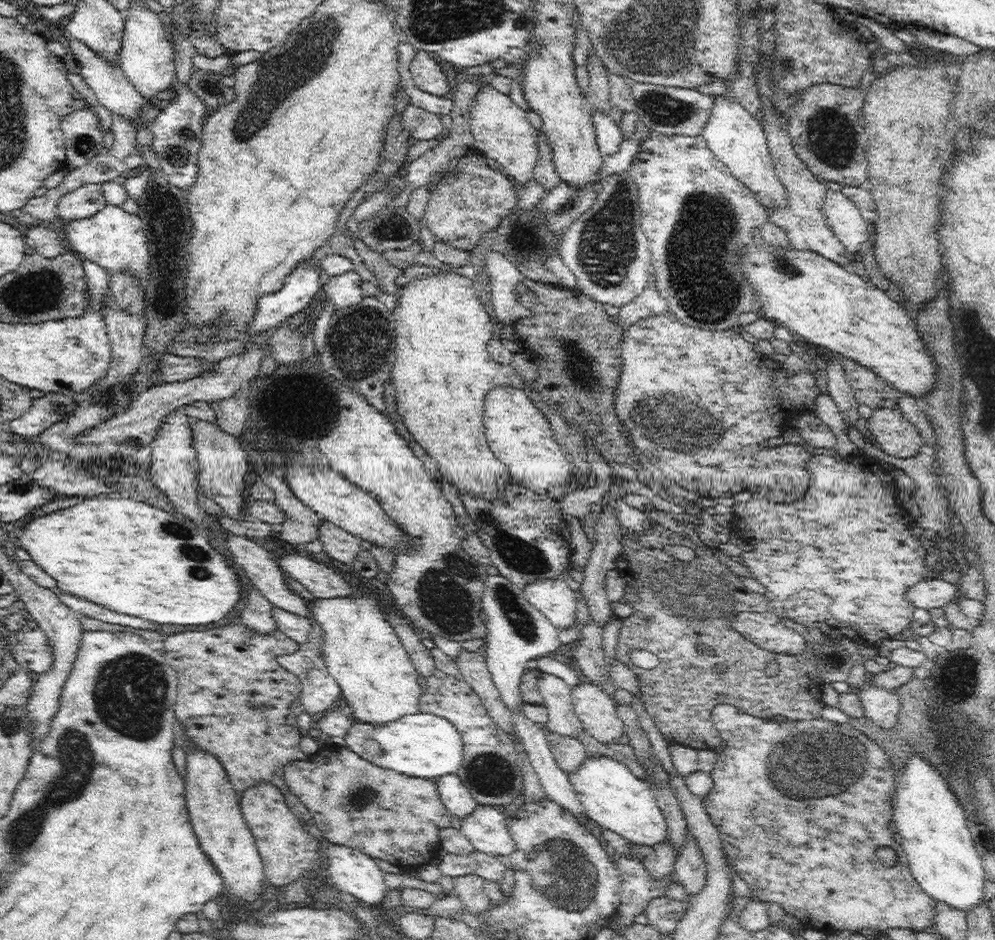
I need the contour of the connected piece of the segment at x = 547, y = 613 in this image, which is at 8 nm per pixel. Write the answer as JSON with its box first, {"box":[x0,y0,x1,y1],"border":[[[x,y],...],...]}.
{"box":[524,577,576,630],"border":[[[564,577],[560,580],[544,580],[524,588],[526,600],[542,613],[559,630],[566,630],[576,622],[575,591]]]}

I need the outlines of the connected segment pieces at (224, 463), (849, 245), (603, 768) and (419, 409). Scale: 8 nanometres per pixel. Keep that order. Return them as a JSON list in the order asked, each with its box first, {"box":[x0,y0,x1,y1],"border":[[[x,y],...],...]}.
[{"box":[189,418,248,514],"border":[[[189,418],[192,435],[192,449],[197,453],[199,468],[198,482],[200,489],[206,496],[217,502],[223,512],[240,514],[245,512],[242,508],[242,490],[244,490],[243,478],[248,470],[246,461],[247,452],[241,447],[240,436],[226,431],[215,419],[202,420]]]},{"box":[823,189,870,256],"border":[[[828,189],[823,213],[836,236],[846,245],[848,256],[859,256],[860,246],[870,238],[868,222],[862,216],[860,208],[842,191]]]},{"box":[568,758,667,852],"border":[[[587,758],[576,774],[568,774],[574,789],[584,805],[586,814],[602,829],[610,830],[625,838],[631,845],[647,852],[667,842],[666,815],[657,797],[643,780],[634,776],[623,764],[611,758]]]},{"box":[391,272,523,504],"border":[[[448,272],[444,276],[438,276],[438,278],[422,278],[422,280],[416,280],[408,284],[403,291],[403,295],[399,296],[399,302],[396,309],[393,311],[396,319],[396,342],[397,346],[395,348],[396,356],[393,360],[393,367],[391,370],[392,383],[395,390],[396,396],[396,411],[400,418],[403,419],[405,426],[410,433],[410,436],[416,441],[419,442],[424,448],[425,452],[430,454],[436,464],[438,464],[438,470],[440,474],[444,476],[443,479],[447,481],[452,488],[455,488],[460,495],[469,496],[469,498],[479,498],[480,500],[485,500],[486,502],[491,502],[492,504],[504,504],[506,502],[506,488],[510,486],[510,472],[508,468],[498,462],[498,458],[492,454],[492,450],[488,450],[488,444],[484,440],[484,420],[480,418],[482,416],[482,404],[486,392],[494,386],[500,386],[500,384],[513,384],[514,386],[519,386],[522,388],[523,379],[522,376],[516,375],[515,371],[512,370],[510,365],[504,365],[492,361],[488,356],[488,353],[485,349],[486,341],[496,334],[494,329],[494,322],[488,316],[488,313],[482,308],[482,305],[477,301],[474,291],[471,287],[471,280],[460,276],[455,272]]]}]

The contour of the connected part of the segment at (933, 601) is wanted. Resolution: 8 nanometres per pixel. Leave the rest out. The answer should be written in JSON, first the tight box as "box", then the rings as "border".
{"box":[908,575,960,609],"border":[[[938,575],[914,584],[908,592],[917,607],[925,609],[946,607],[955,602],[960,593],[958,585],[940,579]]]}

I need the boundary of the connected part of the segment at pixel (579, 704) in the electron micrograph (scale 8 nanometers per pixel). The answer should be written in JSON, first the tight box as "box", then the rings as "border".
{"box":[572,681,623,744],"border":[[[584,681],[572,690],[573,707],[590,738],[612,744],[623,734],[615,704],[593,683]]]}

